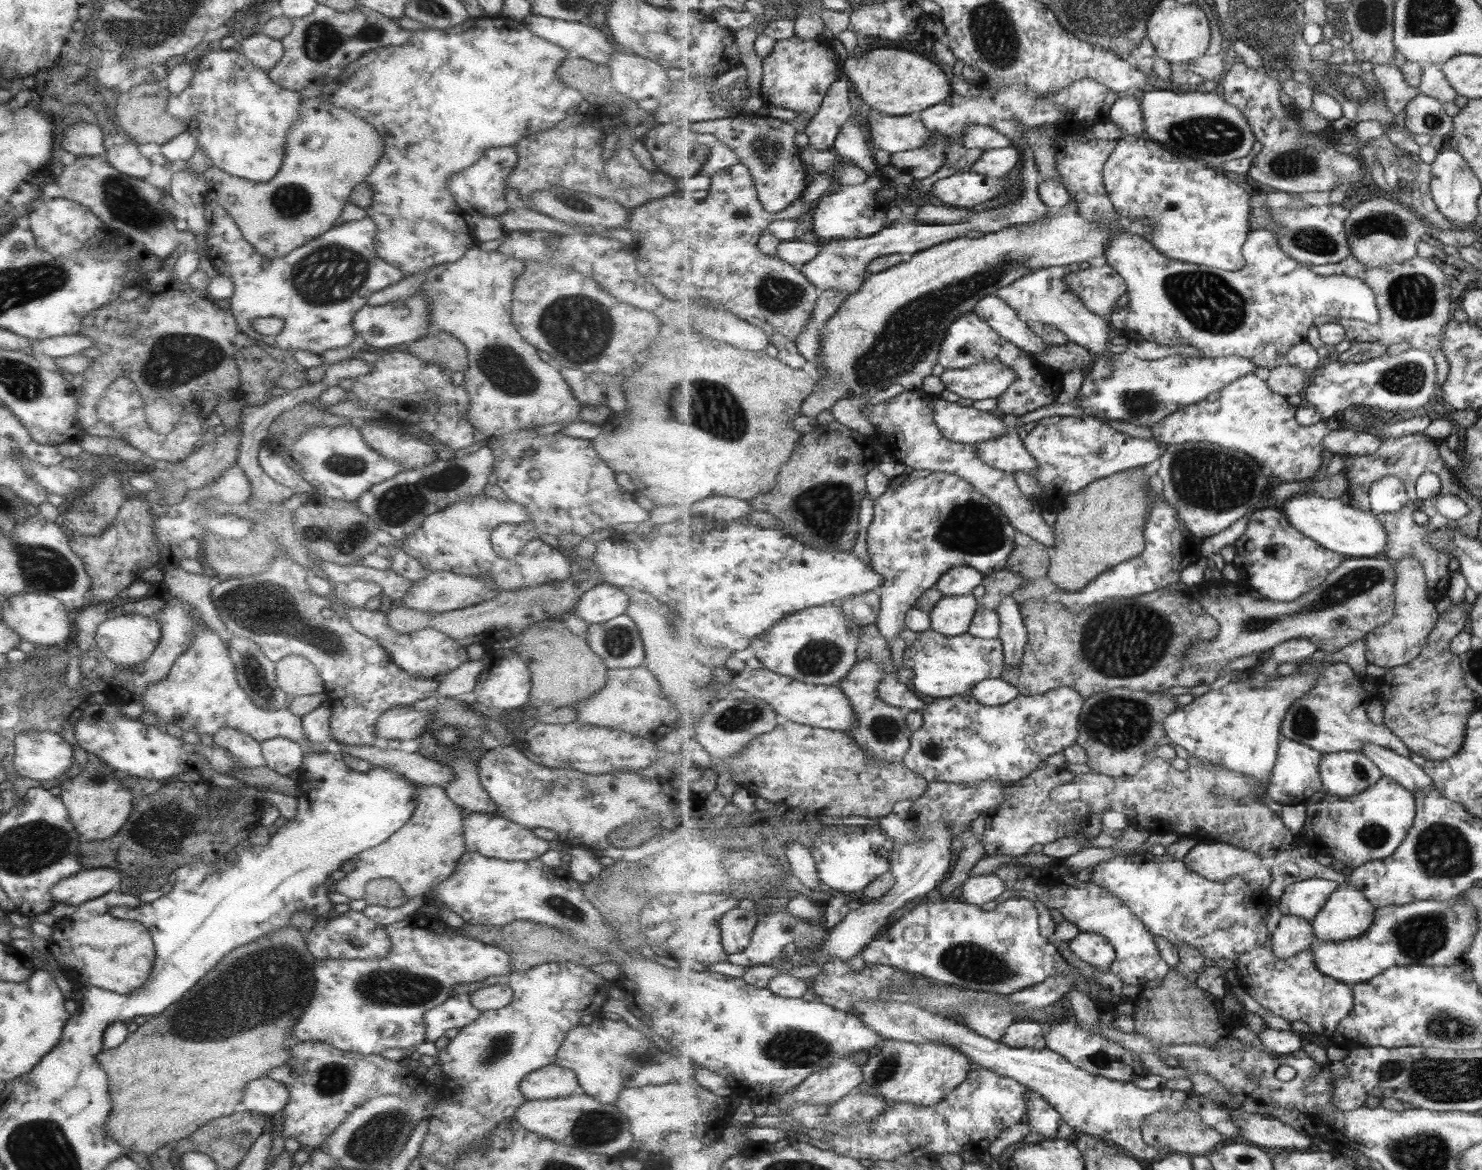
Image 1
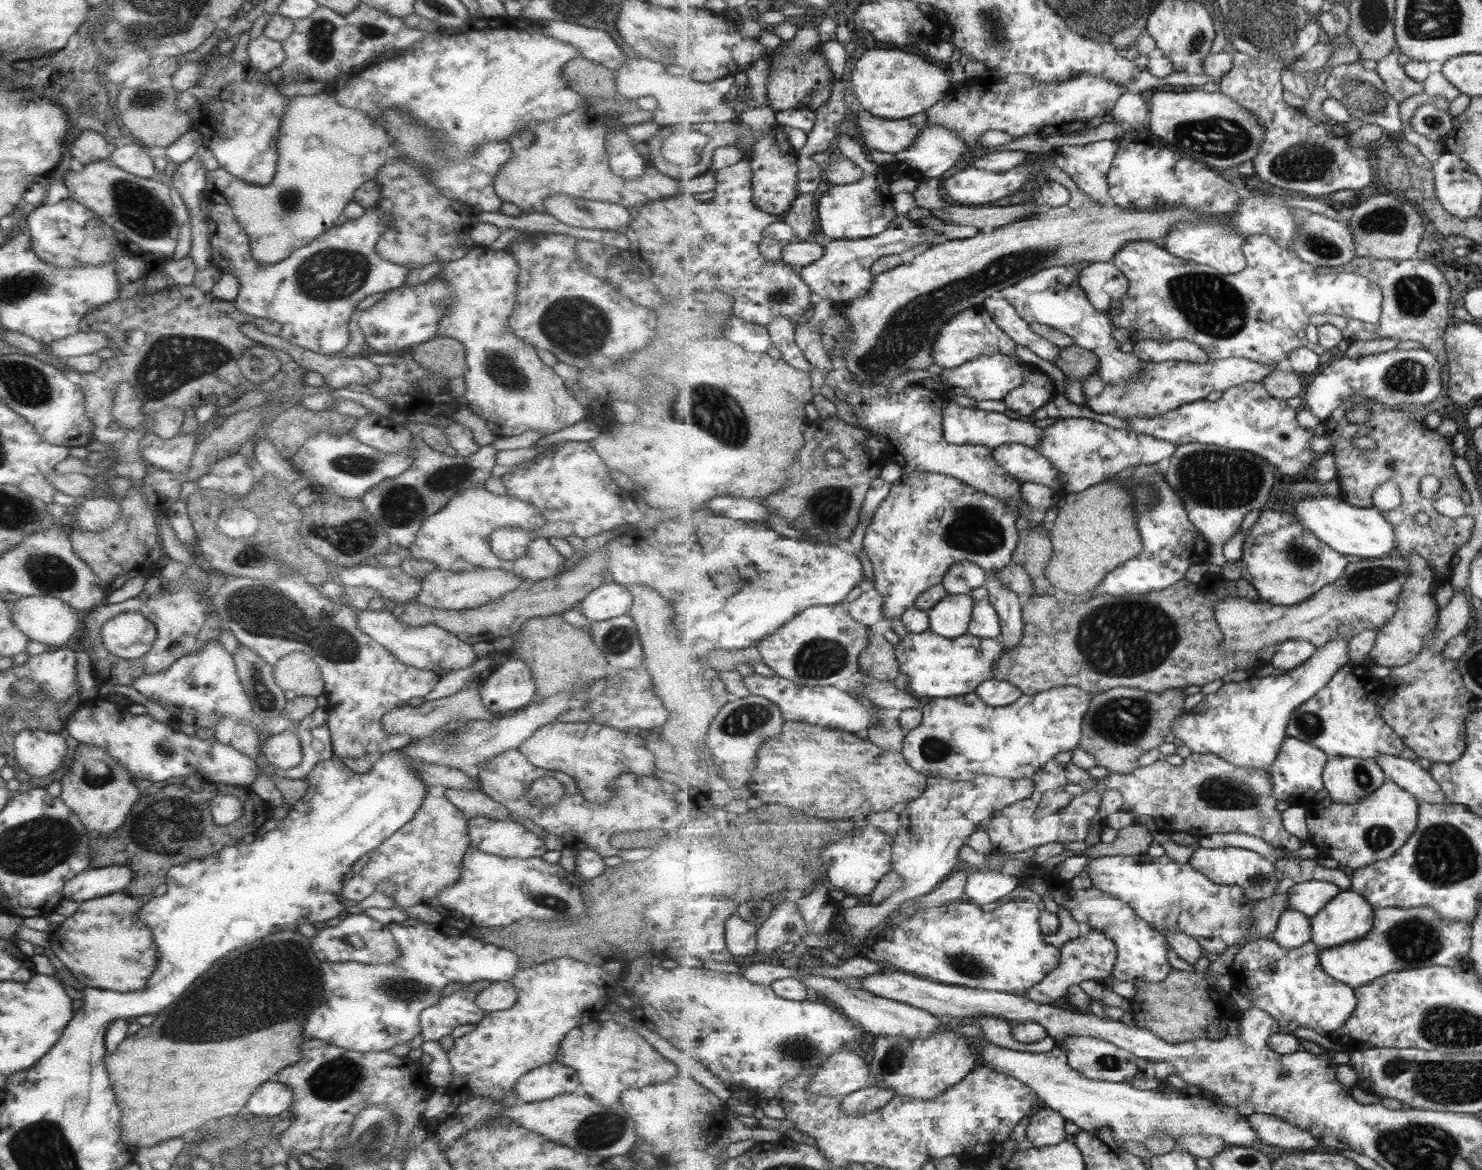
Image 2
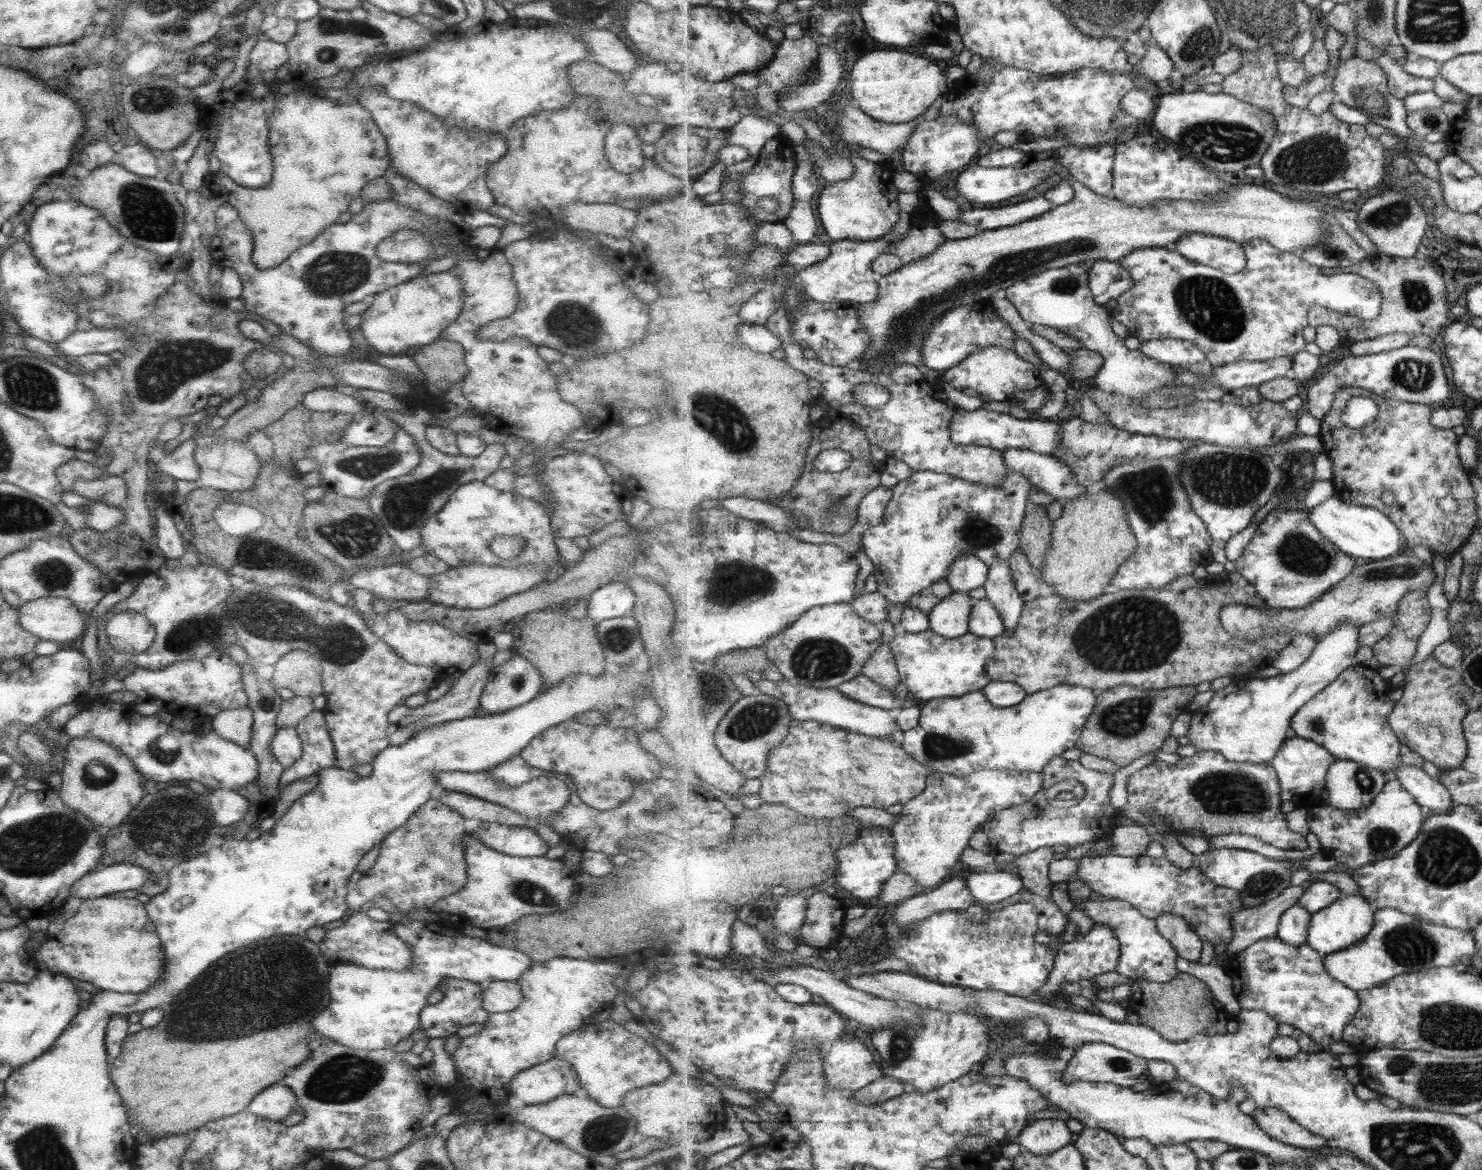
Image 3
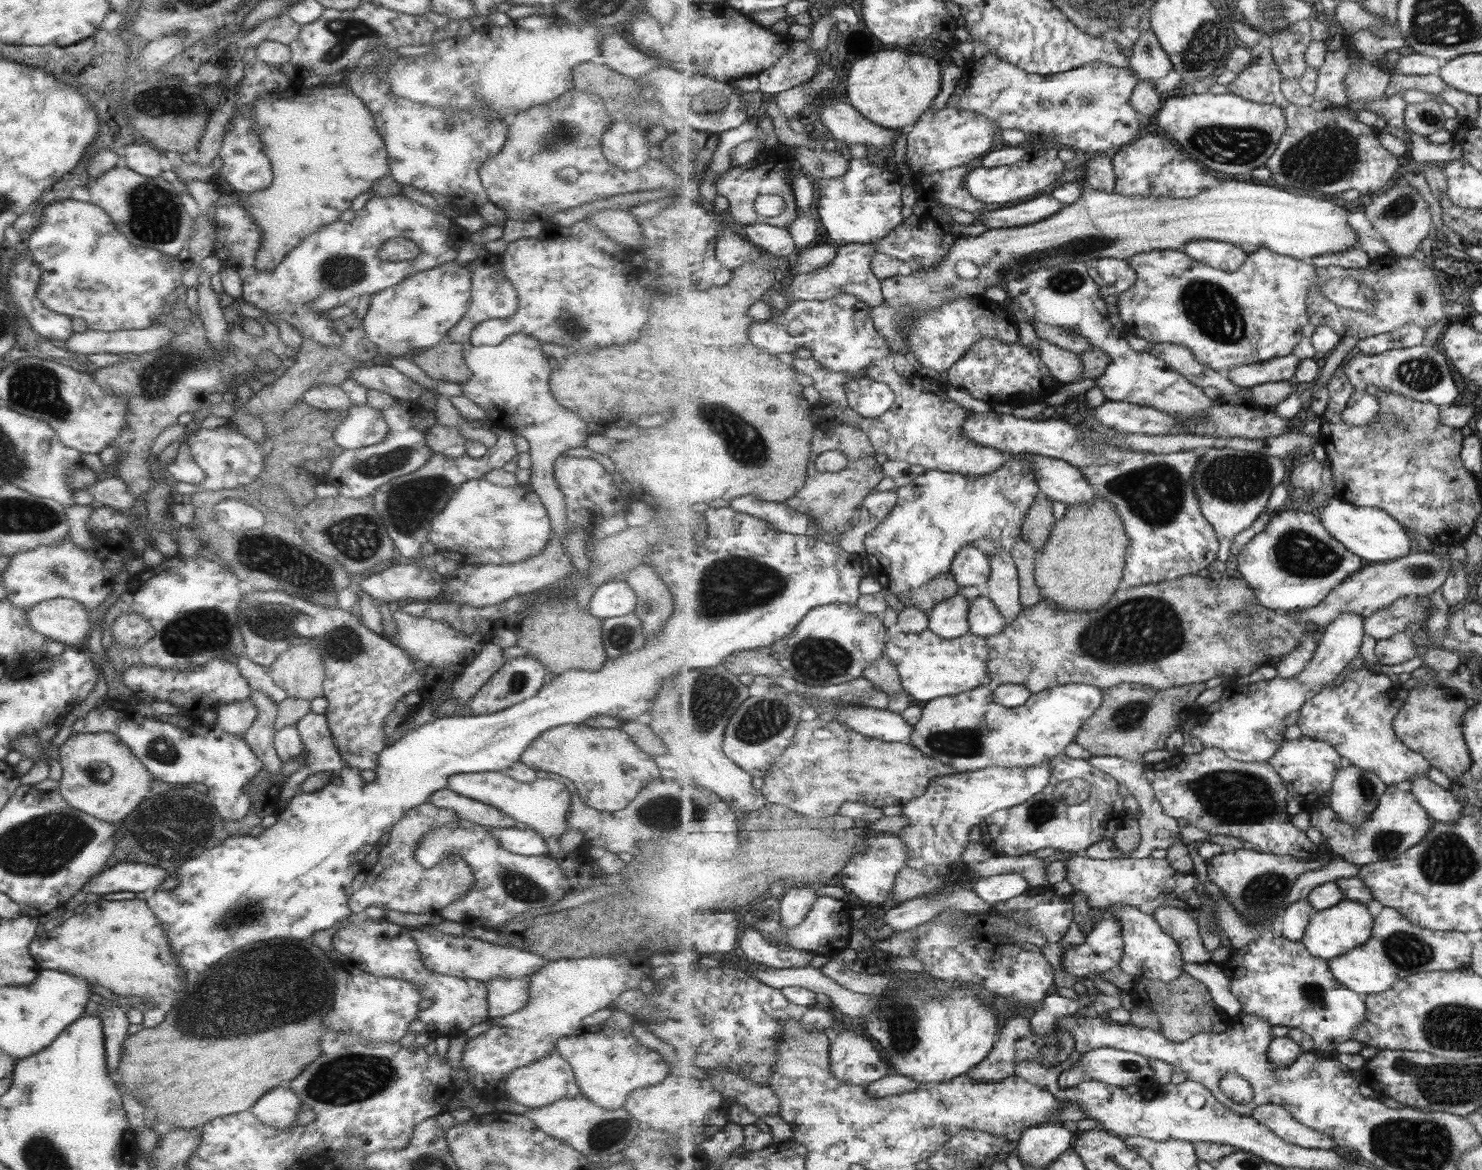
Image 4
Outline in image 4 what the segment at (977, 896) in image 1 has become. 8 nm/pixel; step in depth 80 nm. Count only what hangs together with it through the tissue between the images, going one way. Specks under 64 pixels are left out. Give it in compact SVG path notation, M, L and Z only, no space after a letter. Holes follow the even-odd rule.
M1018 873L985 876L973 885L974 891L991 905L1030 892L1029 888L1029 881Z

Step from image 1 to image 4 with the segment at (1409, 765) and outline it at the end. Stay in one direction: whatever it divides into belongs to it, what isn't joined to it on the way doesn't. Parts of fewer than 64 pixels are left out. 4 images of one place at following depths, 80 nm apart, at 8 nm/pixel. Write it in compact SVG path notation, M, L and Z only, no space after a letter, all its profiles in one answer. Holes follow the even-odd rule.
M1419 775L1410 780L1410 791L1417 797L1419 804L1437 822L1455 822L1463 817L1463 805L1457 798L1427 775Z

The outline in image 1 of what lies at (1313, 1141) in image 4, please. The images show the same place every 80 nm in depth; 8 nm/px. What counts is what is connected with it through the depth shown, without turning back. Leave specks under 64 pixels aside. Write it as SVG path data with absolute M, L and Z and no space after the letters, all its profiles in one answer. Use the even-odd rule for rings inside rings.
M1230 1107L1234 1122L1242 1127L1244 1140L1251 1144L1267 1146L1267 1148L1283 1148L1291 1151L1307 1151L1314 1149L1313 1137L1293 1128L1290 1123L1283 1122L1267 1114L1247 1112L1246 1109Z

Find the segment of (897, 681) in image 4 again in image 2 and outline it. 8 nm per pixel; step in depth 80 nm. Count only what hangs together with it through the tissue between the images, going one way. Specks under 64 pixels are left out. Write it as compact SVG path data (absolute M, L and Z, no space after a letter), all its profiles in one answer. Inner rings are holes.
M870 630L870 643L860 654L859 662L863 671L880 681L893 681L902 673L894 644L875 630Z

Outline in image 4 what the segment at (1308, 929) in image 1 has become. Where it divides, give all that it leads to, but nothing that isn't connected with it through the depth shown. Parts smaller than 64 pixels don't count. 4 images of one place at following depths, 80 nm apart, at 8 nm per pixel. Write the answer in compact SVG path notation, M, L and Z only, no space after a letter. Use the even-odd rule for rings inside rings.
M1307 898L1290 904L1281 914L1279 933L1289 940L1301 941L1311 917L1315 916L1317 911Z

